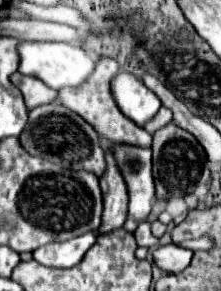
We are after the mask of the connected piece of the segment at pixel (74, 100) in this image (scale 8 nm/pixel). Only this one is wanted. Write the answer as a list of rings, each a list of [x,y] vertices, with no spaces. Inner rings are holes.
[[[102,57],[98,59],[98,69],[90,75],[90,81],[86,81],[86,85],[80,85],[78,89],[62,89],[58,99],[62,105],[66,105],[68,109],[72,109],[74,113],[78,113],[80,117],[84,117],[102,137],[106,137],[106,141],[110,141],[112,145],[134,145],[134,147],[152,147],[152,135],[134,125],[134,121],[130,121],[116,105],[114,97],[112,97],[112,79],[118,75],[120,67],[114,59]]]

